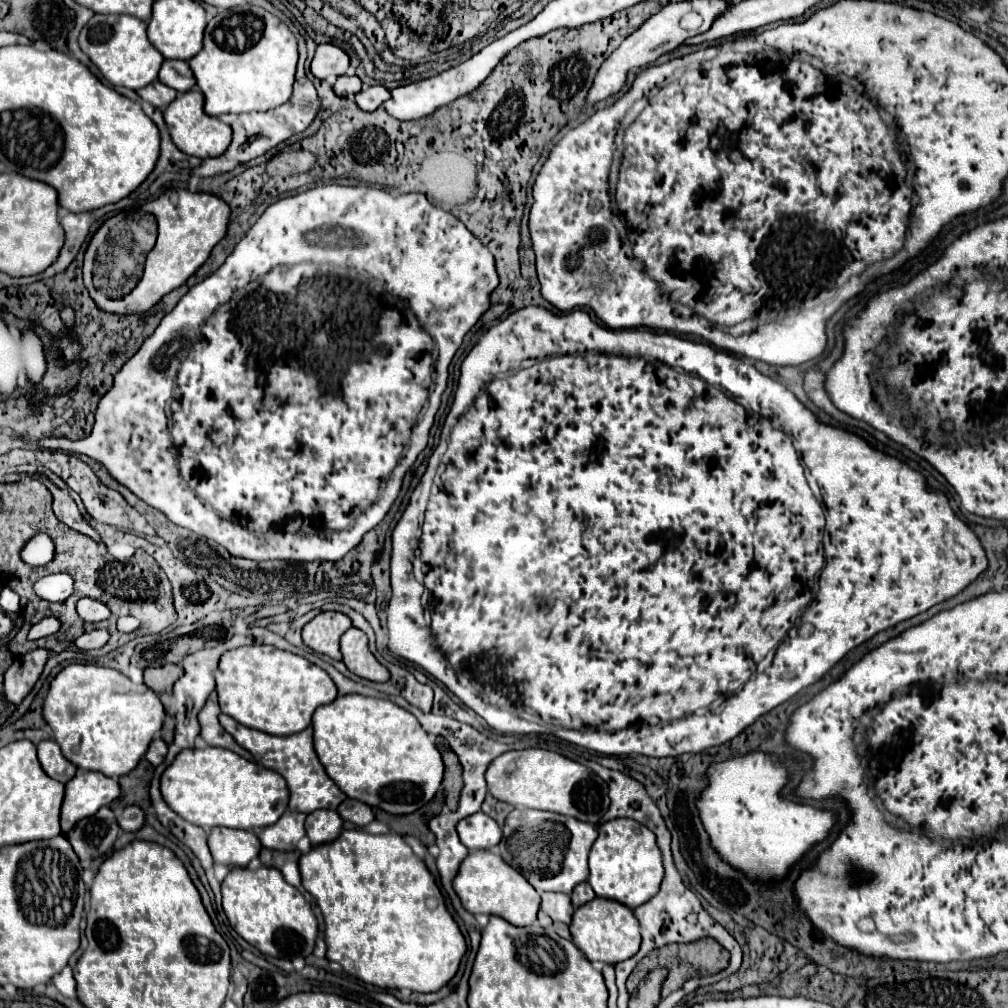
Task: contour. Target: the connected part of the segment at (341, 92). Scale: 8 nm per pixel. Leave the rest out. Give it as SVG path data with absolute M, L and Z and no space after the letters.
M340 76L336 82L334 82L334 92L342 98L348 98L348 96L354 96L360 92L360 78L358 76Z

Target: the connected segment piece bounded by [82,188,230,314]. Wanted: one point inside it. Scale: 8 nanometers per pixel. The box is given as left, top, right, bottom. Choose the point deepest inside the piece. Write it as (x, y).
(190, 224)

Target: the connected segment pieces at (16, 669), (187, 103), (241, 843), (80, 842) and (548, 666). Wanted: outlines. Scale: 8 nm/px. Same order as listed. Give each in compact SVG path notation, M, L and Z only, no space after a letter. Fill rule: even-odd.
M32 650L24 656L16 656L12 666L4 674L4 696L12 704L20 704L22 698L32 690L36 684L48 652L46 650Z
M198 90L178 94L176 100L172 100L166 106L164 122L166 122L170 138L178 150L182 150L188 156L196 156L196 158L214 158L214 156L220 156L228 148L228 144L232 140L232 128L228 124L220 122L218 118L208 116L204 112L202 104L204 104L204 96Z
M212 828L208 834L208 848L216 864L248 866L260 852L260 842L254 832Z
M104 806L94 816L76 822L76 826L72 828L72 832L68 832L66 838L78 854L80 862L86 862L104 856L112 848L118 830L120 826L116 824L114 812Z
M526 306L526 308L522 308L522 310L518 310L518 312L512 312L512 314L510 314L510 316L508 316L508 318L506 318L506 320L502 320L502 322L498 322L498 324L496 324L496 326L492 326L492 328L490 328L490 330L488 330L488 332L486 332L486 334L484 334L484 336L482 336L482 338L480 338L480 340L478 340L478 344L476 344L476 346L474 346L474 348L472 348L472 350L470 350L470 354L468 354L468 356L466 356L466 358L464 358L464 362L462 362L462 376L460 376L460 380L458 380L458 388L456 388L456 390L458 390L458 392L456 392L456 396L454 396L454 402L452 402L452 408L450 408L450 410L466 410L466 412L464 412L464 414L462 414L462 416L460 416L460 418L458 418L458 422L456 422L456 426L454 426L454 428L452 428L452 434L450 434L450 442L448 442L448 450L446 450L446 454L444 454L444 456L442 456L442 462L440 462L440 466L438 466L438 472L436 472L436 476L434 476L434 484L432 484L432 490L430 490L430 498L428 498L428 506L426 506L426 518L424 518L424 504L426 504L426 500L424 500L424 496L422 496L422 492L420 492L420 490L414 490L414 494L412 494L412 498L410 498L410 504L408 504L408 508L406 508L406 510L404 510L404 514L402 514L402 518L400 518L400 520L398 520L398 524L396 524L396 528L394 528L394 532L392 532L392 558L390 558L390 576L392 576L392 598L390 598L390 602L389 602L389 605L388 605L388 635L389 635L389 642L388 642L388 648L389 648L389 650L390 650L390 651L391 651L391 652L392 652L392 653L393 653L393 654L395 654L395 655L396 655L396 656L399 656L399 657L401 657L401 658L403 658L403 659L406 659L406 660L408 660L408 661L409 661L409 662L411 662L411 663L413 663L413 664L416 664L416 665L418 665L418 666L419 666L419 667L421 667L421 668L424 668L424 670L426 670L426 672L427 672L427 673L428 673L428 674L429 674L429 675L430 675L430 676L432 676L432 677L433 677L433 678L434 678L434 679L435 679L435 680L436 680L436 681L438 681L438 682L442 682L442 684L443 684L443 685L444 685L444 686L446 686L446 688L448 688L448 690L450 690L450 692L452 692L452 694L456 694L456 696L458 696L458 698L460 698L460 700L462 700L462 702L464 702L464 704L466 704L466 706L467 706L467 707L468 707L468 708L472 708L472 710L474 710L474 712L476 712L476 714L478 714L478 715L479 715L479 716L480 716L480 717L482 717L482 718L483 718L483 719L484 719L484 720L485 720L485 721L486 721L486 723L487 723L487 724L488 724L488 725L489 725L489 726L490 726L490 727L491 727L491 728L492 728L492 729L493 729L493 730L496 730L496 731L498 731L498 732L499 732L499 733L501 733L501 734L514 734L514 735L524 735L524 734L552 734L552 736L558 736L558 738L560 738L560 739L562 739L562 740L566 740L566 742L569 742L569 743L572 743L572 744L575 744L575 745L577 745L577 746L582 746L582 748L588 748L588 750L589 750L589 751L590 751L590 752L592 752L592 753L596 753L596 754L599 754L599 755L603 755L603 754L604 754L604 755L610 755L610 756L620 756L620 755L644 755L644 756L654 756L654 758L662 758L662 756L680 756L680 755L682 755L682 754L684 754L684 753L698 753L698 752L702 752L702 751L704 751L704 750L706 750L706 749L708 749L708 748L710 748L710 746L718 746L718 744L724 744L724 742L726 742L726 740L730 740L730 738L734 738L734 737L736 737L736 736L737 736L737 735L738 735L738 734L740 734L740 732L742 732L742 730L744 730L744 728L746 728L746 726L750 726L750 724L752 724L752 722L754 722L754 720L756 720L756 718L760 718L760 716L762 716L762 714L766 714L766 712L770 712L770 710L772 710L772 708L776 708L776 706L780 706L780 704L782 704L782 702L786 702L786 700L790 700L790 698L792 698L792 696L794 696L794 694L798 694L798 692L800 692L800 690L802 690L802 688L806 688L806 686L810 686L810 684L814 684L814 682L818 682L818 680L820 680L820 678L822 678L822 676L824 676L824 674L826 674L826 672L828 672L828 670L830 670L830 668L832 668L832 666L834 666L834 664L836 664L836 662L838 662L838 660L840 660L840 658L842 658L842 656L844 656L844 654L846 654L846 652L850 652L850 651L851 651L851 650L852 650L852 649L854 649L854 648L855 648L855 647L856 647L856 646L859 646L859 645L860 645L860 644L863 644L863 643L864 643L864 642L866 642L866 640L870 640L870 638L872 638L872 636L874 636L874 634L878 634L878 632L882 632L882 630L886 630L886 628L892 628L892 626L896 626L896 624L898 624L898 622L902 622L902 621L905 621L905 620L908 620L908 618L912 618L912 616L916 616L916 615L918 615L918 614L920 614L920 613L922 613L922 612L926 612L926 611L927 611L927 610L928 610L928 608L932 608L932 606L936 606L936 604L940 604L940 602L944 602L944 600L948 600L948 598L952 598L952 596L954 596L954 594L958 594L958 592L960 592L960 590L964 590L964 588L966 588L966 586L968 586L968 584L970 584L970 582L974 582L974 580L976 580L976 578L978 578L978 574L980 574L980 572L984 572L984 570L986 570L986 566L988 566L988 562L986 562L986 554L984 554L984 548L982 548L982 546L980 546L980 542L978 542L978 538L976 538L976 536L974 536L974 532L972 532L972 530L970 530L970 528L968 528L968 526L966 526L966 524L964 524L964 522L962 522L962 520L960 520L960 518L958 518L958 516L956 516L956 514L954 514L954 512L952 512L952 508L950 508L950 504L948 504L948 498L946 498L946 496L944 496L944 494L942 494L942 492L932 492L932 490L930 490L930 488L928 488L928 486L926 486L926 480L924 480L924 476L922 476L922 474L920 474L920 472L914 472L914 470L912 470L912 468L908 468L908 466L906 466L906 464L904 464L904 462L900 462L900 460L896 460L896 458L890 458L890 456L886 456L886 454L882 454L882 452L878 452L878 450L872 450L872 448L870 448L870 446L868 446L868 444L866 444L866 442L864 442L864 440L860 440L860 438L858 438L858 436L854 436L854 434L850 434L850 432L844 432L844 430L840 430L840 428L832 428L832 426L824 426L824 424L820 424L820 422L818 422L818 420L816 420L816 418L814 418L814 416L812 416L812 414L810 414L810 412L808 412L808 410L806 410L806 408L804 408L804 406L802 406L802 404L800 404L800 402L798 402L798 400L796 400L796 398L794 398L794 394L792 394L792 392L790 392L790 390L788 390L788 388L784 388L784 386L782 386L782 384L778 384L778 382L774 382L774 380L770 380L770 378L766 378L766 376L764 376L764 374L760 374L760 372L758 372L758 370L756 370L756 368L754 368L754 366L752 366L752 364L748 364L748 362L744 362L744 360L742 360L742 358L738 358L738 356L732 356L732 354L728 354L728 352L718 352L718 350L714 350L714 348L712 348L712 346L708 346L708 344L705 344L705 343L698 343L698 342L694 342L694 341L692 341L692 340L688 340L688 339L682 339L682 337L680 337L680 336L678 336L678 335L674 335L674 333L671 333L671 332L661 332L661 333L658 333L658 332L655 332L655 331L652 331L652 330L649 330L649 329L647 329L647 328L628 328L628 329L622 329L622 330L610 330L610 328L604 328L604 326L600 326L600 324L596 324L596 322L594 322L594 320L592 320L592 316L590 316L590 314L588 314L588 312L586 312L586 310L572 310L572 312L564 312L564 314L554 314L554 312L550 312L550 310L546 310L546 308L542 308L542 306ZM538 358L540 358L540 362L536 362L536 364L532 364L532 366L530 366L530 368L520 368L520 364L522 364L522 362L524 362L524 360L538 360ZM512 368L514 368L514 370L516 370L516 368L520 368L520 370L518 370L518 372L516 372L516 374L508 374L508 376L504 376L504 374L502 374L502 372L508 372L508 370L512 370ZM778 428L780 428L780 430L792 430L792 438L790 438L790 436L788 436L788 434L786 434L786 432L780 432L780 430L778 430ZM796 452L798 452L798 454L800 454L800 456L802 456L802 460L804 460L804 464L806 464L806 468L808 468L808 470L810 470L810 472L812 472L812 474L814 474L814 476L816 476L816 480L818 480L818 486L820 486L820 490L824 490L824 492L822 492L822 504L824 504L824 512L826 512L826 532L828 532L828 534L830 534L830 544L828 544L828 546L824 546L824 548L823 548L823 542L822 542L822 534L823 534L823 530L824 530L824 526L825 526L825 518L824 518L824 512L823 512L823 509L822 509L822 507L821 507L821 505L820 505L820 504L818 504L818 500L816 500L816 498L814 498L814 494L812 494L812 490L810 490L810 486L808 486L808 482L806 482L806 478L804 478L804 468L800 468L800 460L798 460L798 456L796 456ZM418 540L420 540L420 560L422 560L422 572L424 572L424 574L426 574L426 578L424 578L424 579L423 579L423 585L424 585L424 586L422 586L422 584L420 584L420 582L418 582L418 580L416 580L416 578L414 578L414 574L412 574L412 560L414 560L414 554L416 554L416 550L417 550L417 549L418 549ZM821 569L822 569L822 572L820 572L820 578L818 578L818 584L820 584L820 590L818 590L818 594L816 594L816 598L814 598L814 602L810 602L810 601L811 601L811 599L812 599L812 584L814 584L814 576L816 576L816 572L818 572L818 571L820 571L820 570L821 570ZM422 606L423 606L423 609L424 609L424 610L425 610L425 611L426 611L426 610L427 610L427 609L430 609L430 610L432 610L432 612L430 612L430 616L432 616L432 622L430 622L430 626L426 626L426 620L424 620L424 610L422 610ZM803 611L804 611L804 616L802 616L802 618L800 618L800 626L802 626L802 624L810 624L810 626L812 626L812 632L810 632L810 634L808 634L808 636L802 636L802 634L800 634L800 626L792 626L792 624L794 624L794 622L796 622L796 618L798 618L798 616L800 616L800 614L802 614L802 613L803 613ZM772 648L776 648L776 654L774 654L774 660L772 660L772 666L770 666L770 668L766 668L766 670L764 670L764 672L762 672L762 674L758 674L758 676L756 676L756 678L752 678L752 680L748 680L748 678L750 678L750 676L752 676L752 672L754 672L754 670L756 670L756 666L758 666L758 662L760 662L760 660L762 660L762 658L764 658L764 656L766 656L766 654L768 654L768 652L770 652L770 650L772 650Z

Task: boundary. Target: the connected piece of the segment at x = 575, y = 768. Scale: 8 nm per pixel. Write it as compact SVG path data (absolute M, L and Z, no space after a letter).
M542 748L528 750L510 750L492 760L486 770L488 794L494 798L512 804L514 808L536 808L548 810L562 816L572 816L576 820L584 820L596 826L604 812L608 810L608 786L606 782L592 772L590 784L590 768Z

